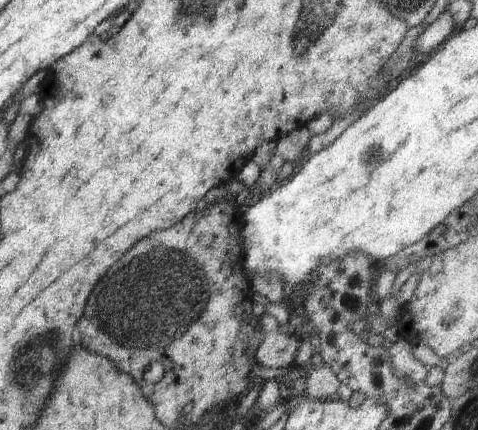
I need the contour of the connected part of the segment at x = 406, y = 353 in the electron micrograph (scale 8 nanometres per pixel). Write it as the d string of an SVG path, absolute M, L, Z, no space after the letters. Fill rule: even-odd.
M399 339L395 344L388 348L390 352L393 369L398 377L407 377L411 382L420 383L425 381L430 368L418 361L413 356L412 348L414 344Z

